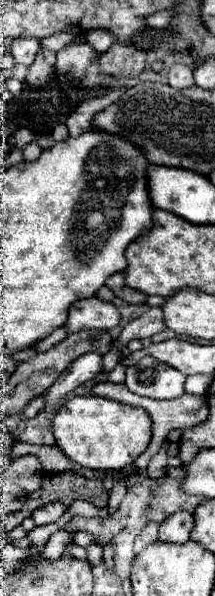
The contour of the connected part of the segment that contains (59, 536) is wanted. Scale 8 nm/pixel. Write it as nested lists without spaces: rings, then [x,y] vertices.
[[[60,530],[60,532],[53,534],[42,550],[42,561],[52,562],[57,560],[65,551],[68,542],[73,538],[74,533],[65,530]]]

